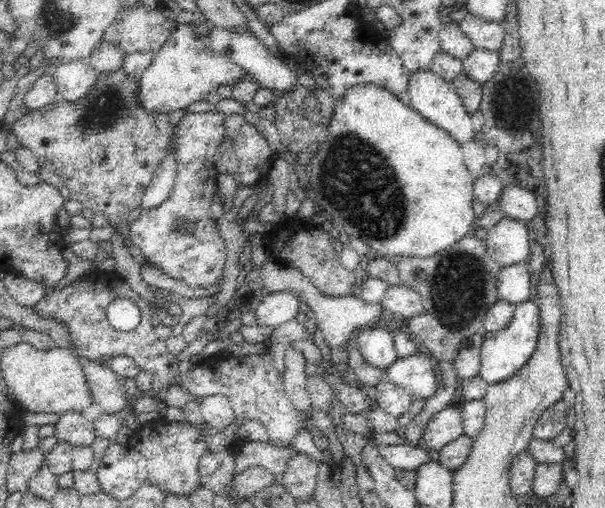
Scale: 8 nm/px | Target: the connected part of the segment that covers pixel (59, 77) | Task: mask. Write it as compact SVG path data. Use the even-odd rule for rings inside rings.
M72 60L51 71L60 100L78 102L96 86L99 73L88 60Z

